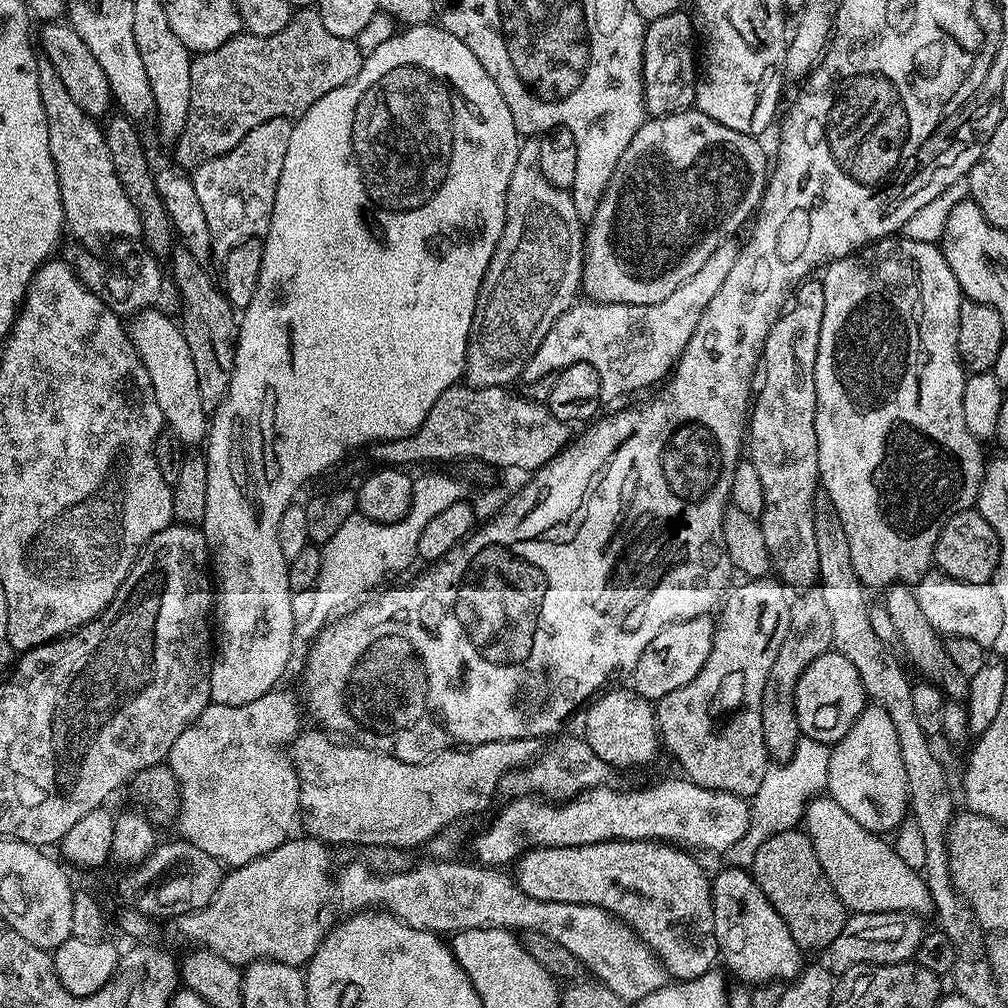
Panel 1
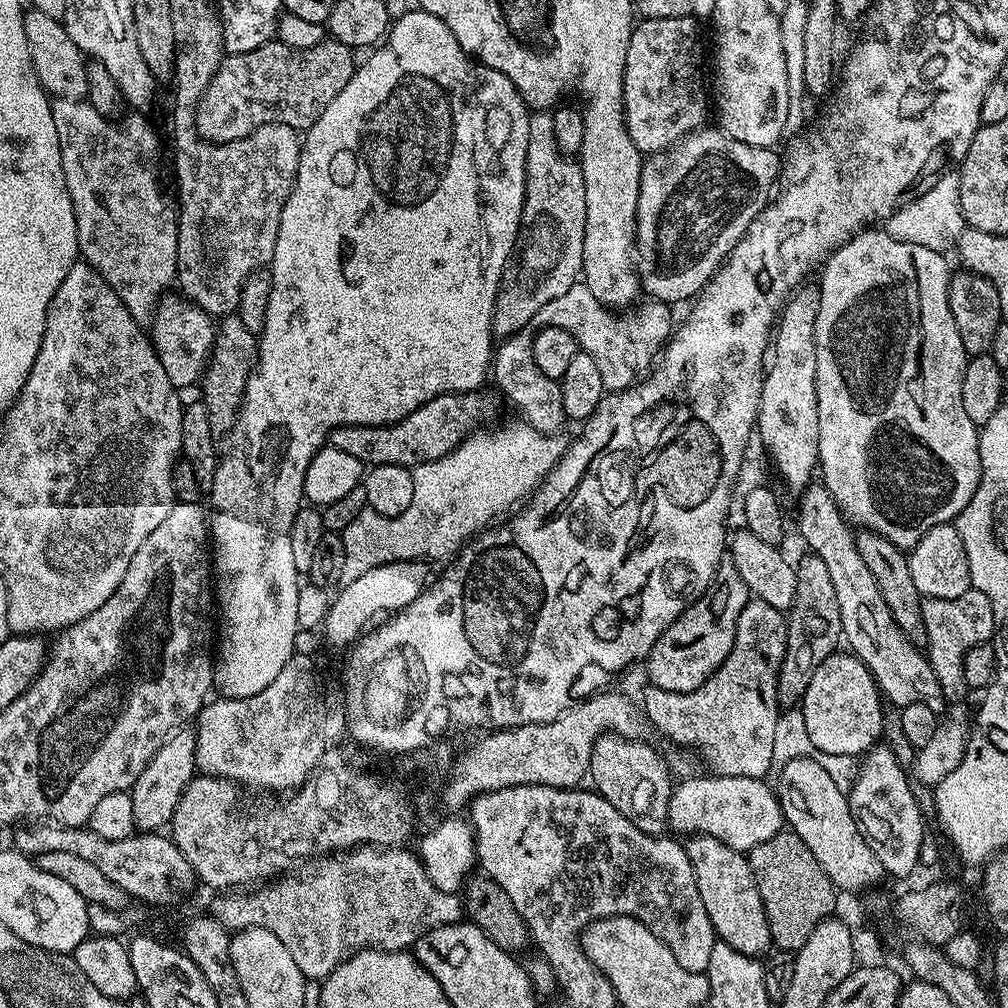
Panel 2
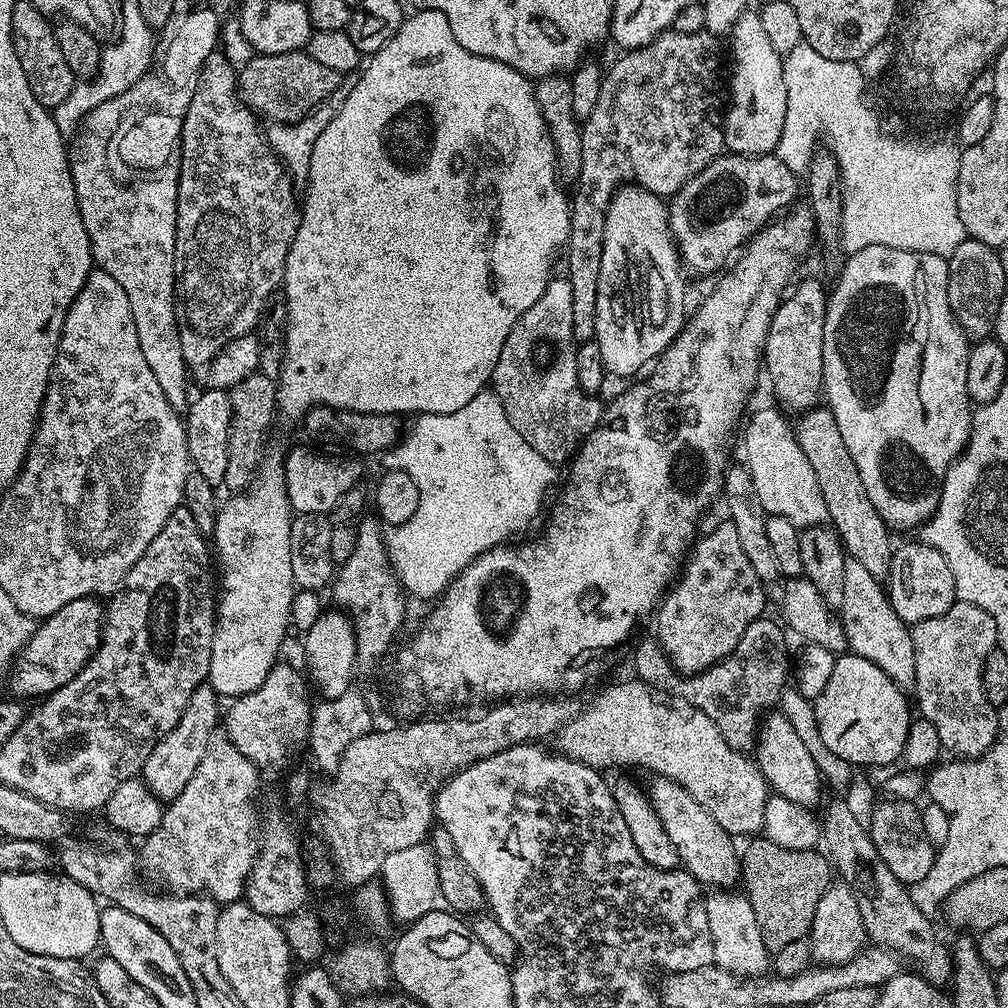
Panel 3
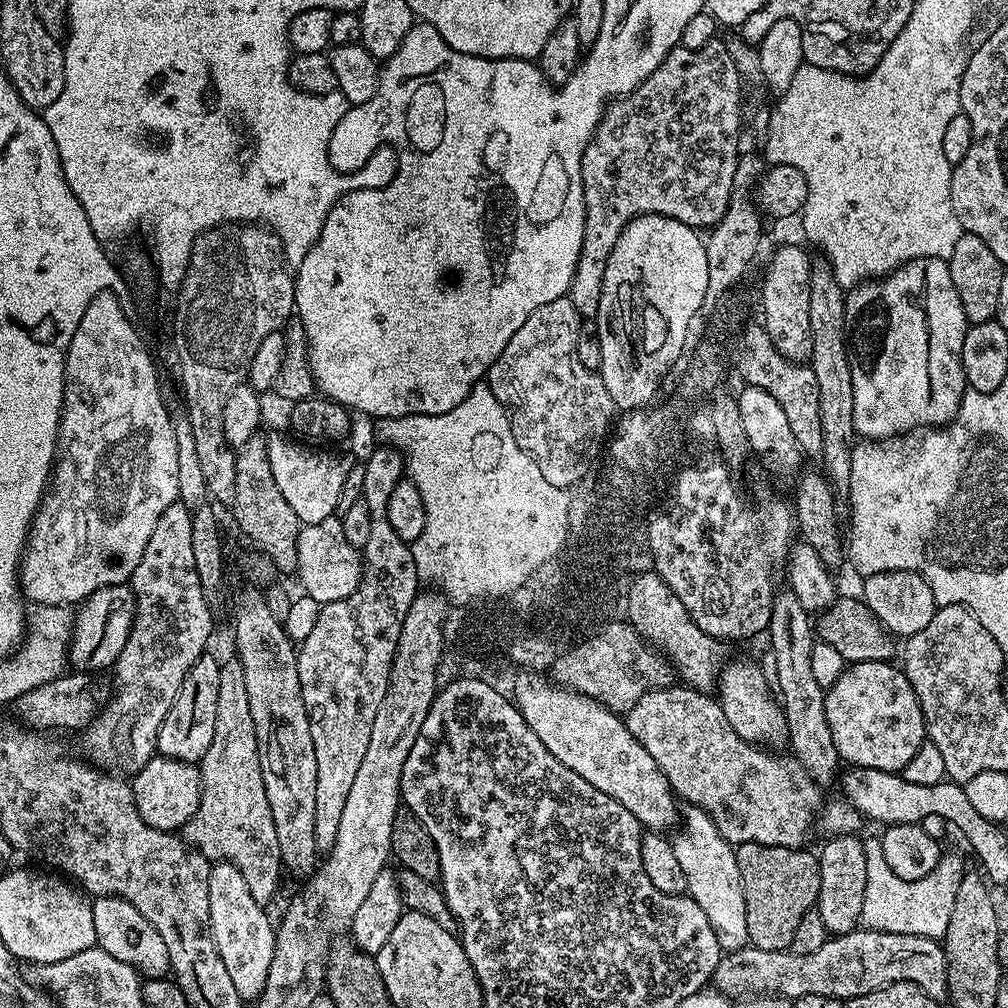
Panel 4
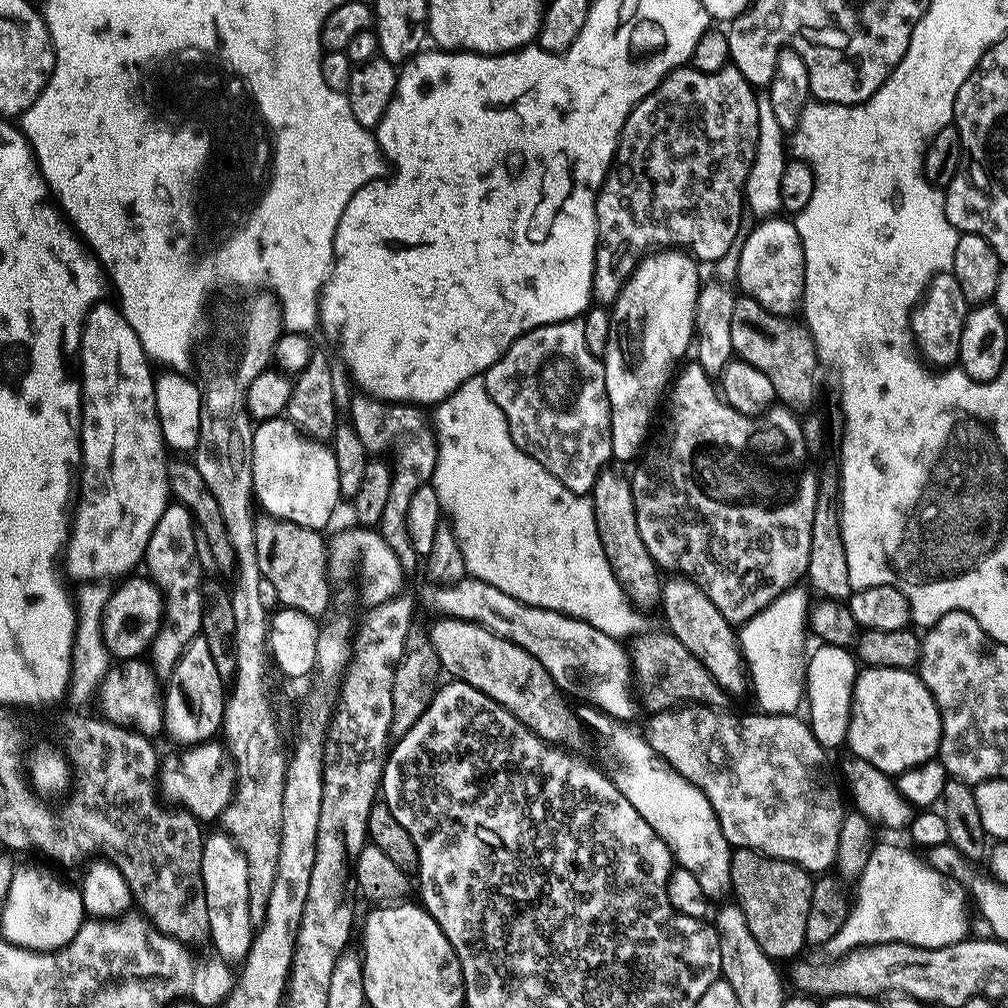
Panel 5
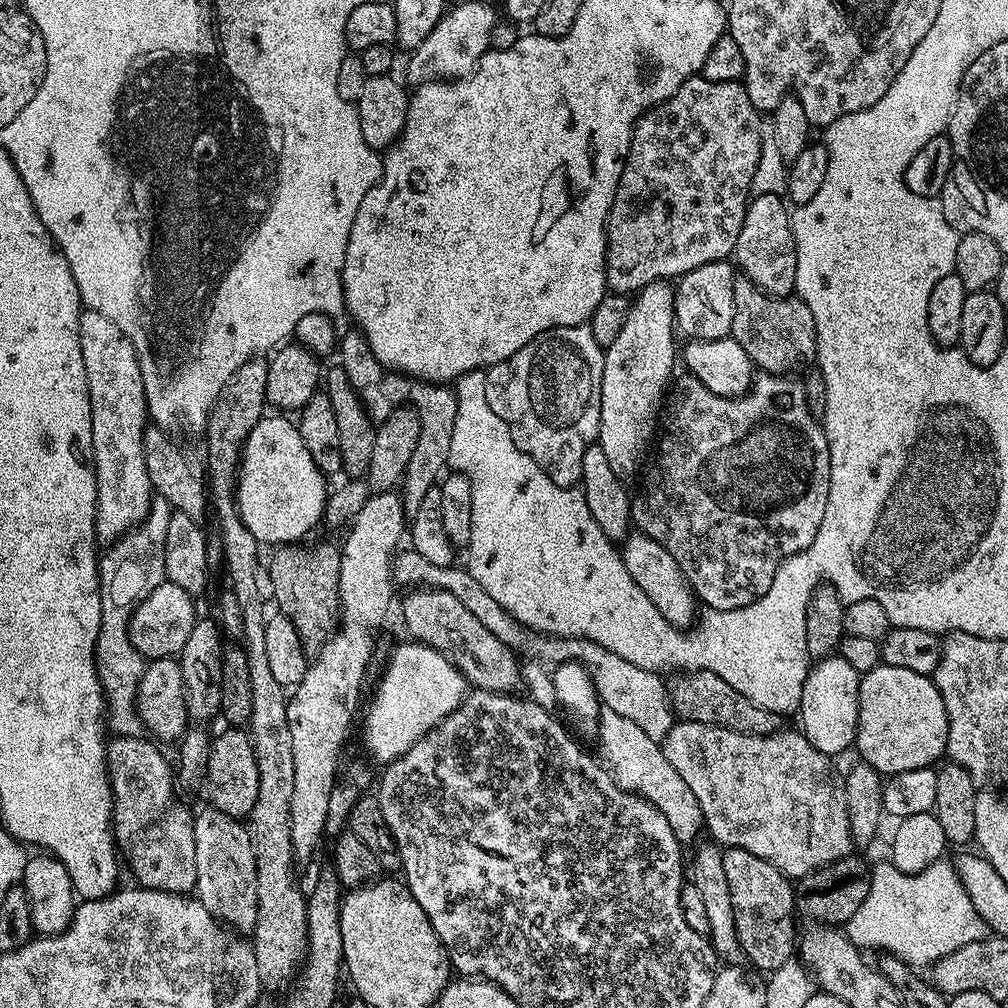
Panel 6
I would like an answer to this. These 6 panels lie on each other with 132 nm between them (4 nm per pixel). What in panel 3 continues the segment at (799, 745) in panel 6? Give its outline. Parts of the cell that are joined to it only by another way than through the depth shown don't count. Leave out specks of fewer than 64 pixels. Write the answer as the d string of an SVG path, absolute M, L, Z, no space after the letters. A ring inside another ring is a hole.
M629 678L621 684L610 685L589 708L587 705L573 720L569 720L559 730L555 740L555 747L563 755L573 757L591 768L605 770L615 764L641 764L649 768L649 773L678 782L678 786L692 795L694 802L710 810L710 818L714 818L714 822L718 822L718 826L726 829L733 838L748 838L763 829L770 789L755 759L748 757L747 760L741 749L730 747L726 738L722 738L718 726L714 726L714 722L710 722L702 710L683 702L669 702L650 684Z

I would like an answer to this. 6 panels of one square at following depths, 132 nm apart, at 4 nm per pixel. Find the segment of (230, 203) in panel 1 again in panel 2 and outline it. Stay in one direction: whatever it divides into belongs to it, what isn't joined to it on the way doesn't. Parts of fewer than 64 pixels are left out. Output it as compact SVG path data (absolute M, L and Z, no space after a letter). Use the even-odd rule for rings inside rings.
M176 96L172 100L172 152L176 155L176 192L180 195L180 208L178 204L178 254L176 255L176 280L178 281L179 291L187 299L207 312L213 318L223 318L231 316L236 311L240 301L240 291L246 282L246 278L254 271L263 269L271 265L272 255L274 254L274 242L278 242L278 226L282 218L282 206L286 202L292 186L296 181L296 171L298 170L298 158L300 157L300 146L302 140L298 135L297 129L281 124L267 124L258 126L246 138L238 138L234 142L225 144L212 144L196 132L195 123L190 119L190 100L184 96Z

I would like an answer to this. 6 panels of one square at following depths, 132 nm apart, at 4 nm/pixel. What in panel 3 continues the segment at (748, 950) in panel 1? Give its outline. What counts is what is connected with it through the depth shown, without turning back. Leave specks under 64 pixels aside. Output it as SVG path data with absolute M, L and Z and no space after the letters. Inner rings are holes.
M653 775L652 781L646 784L646 791L662 826L666 826L666 834L670 834L670 842L674 842L674 850L678 850L678 858L683 871L688 872L701 886L712 890L732 890L740 880L740 857L737 841L714 818L710 818L710 810L698 802L678 782L665 776Z

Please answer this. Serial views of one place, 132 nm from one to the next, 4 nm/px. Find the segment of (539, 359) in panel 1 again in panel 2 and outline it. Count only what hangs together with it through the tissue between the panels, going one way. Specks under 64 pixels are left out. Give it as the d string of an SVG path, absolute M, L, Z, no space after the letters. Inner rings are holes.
M583 282L570 286L570 290L566 290L564 300L566 301L563 305L564 316L560 312L554 313L553 316L541 315L538 320L539 327L562 326L562 330L570 333L576 339L579 351L594 358L608 392L621 392L623 388L631 388L637 383L642 374L653 367L658 353L667 345L674 331L674 324L668 321L666 313L656 309L659 307L655 303L647 302L648 304L644 305L641 303L632 310L637 312L629 311L627 314L617 315L615 311L602 310L602 305L596 301L594 294L590 294L590 290ZM628 314L629 316L624 316ZM656 320L660 323L657 332ZM515 332L511 338L505 339L504 344L495 349L494 359L490 365L491 375L496 375L496 384L500 392L516 407L516 412L523 423L528 424L538 432L556 434L566 424L564 407L562 406L562 390L559 383L542 374L538 366L530 362L530 352L520 343L526 338L524 332Z

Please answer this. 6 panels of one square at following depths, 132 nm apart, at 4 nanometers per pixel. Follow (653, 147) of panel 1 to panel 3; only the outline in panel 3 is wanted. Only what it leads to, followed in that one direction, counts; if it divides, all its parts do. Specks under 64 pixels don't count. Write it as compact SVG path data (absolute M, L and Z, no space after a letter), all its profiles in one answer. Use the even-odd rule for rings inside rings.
M721 154L715 156L701 172L694 174L694 178L690 178L690 182L686 182L686 186L682 186L676 191L676 195L671 197L668 204L668 225L683 267L688 270L693 268L696 272L717 271L716 273L719 273L733 259L737 250L743 249L744 245L765 224L769 223L777 214L783 213L793 203L791 200L796 196L796 180L798 180L797 173L789 170L774 154L767 156Z

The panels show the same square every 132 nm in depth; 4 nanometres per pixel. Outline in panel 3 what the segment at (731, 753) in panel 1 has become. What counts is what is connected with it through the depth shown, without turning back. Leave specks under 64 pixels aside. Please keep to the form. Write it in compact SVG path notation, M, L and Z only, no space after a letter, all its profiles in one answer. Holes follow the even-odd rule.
M768 619L750 622L746 626L746 634L742 634L738 646L734 646L725 660L719 660L706 671L695 674L677 672L662 650L659 640L644 640L632 656L632 664L636 667L635 679L652 685L653 689L677 701L702 710L702 714L706 714L706 718L710 718L710 722L718 726L722 738L726 738L730 747L751 749L758 739L762 717L773 706L779 705L780 695L790 680L790 654L788 658L785 629Z

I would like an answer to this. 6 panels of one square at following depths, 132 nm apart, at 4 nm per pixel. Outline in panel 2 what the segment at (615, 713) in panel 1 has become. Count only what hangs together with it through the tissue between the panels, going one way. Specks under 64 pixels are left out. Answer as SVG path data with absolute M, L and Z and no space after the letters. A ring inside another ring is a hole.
M605 734L598 738L590 754L588 776L591 787L599 792L618 814L630 818L638 830L651 836L661 835L668 823L668 807L674 787L674 776L669 763L660 757L656 748L647 744L647 739Z

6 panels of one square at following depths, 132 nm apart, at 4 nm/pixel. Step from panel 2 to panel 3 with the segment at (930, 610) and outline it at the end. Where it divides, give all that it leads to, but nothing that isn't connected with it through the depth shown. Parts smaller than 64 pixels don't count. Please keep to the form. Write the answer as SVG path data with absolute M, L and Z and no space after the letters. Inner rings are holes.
M959 602L938 618L926 618L911 625L914 642L914 704L919 715L938 729L940 747L949 757L975 760L996 740L1000 729L998 710L986 698L982 666L998 646L994 618L973 604Z

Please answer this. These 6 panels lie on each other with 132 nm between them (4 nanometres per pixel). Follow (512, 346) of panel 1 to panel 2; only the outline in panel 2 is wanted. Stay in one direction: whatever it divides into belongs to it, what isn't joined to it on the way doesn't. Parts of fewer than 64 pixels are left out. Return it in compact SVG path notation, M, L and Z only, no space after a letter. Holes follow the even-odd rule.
M536 110L528 117L528 141L526 142L526 182L524 183L524 209L520 219L522 235L508 261L508 267L500 278L500 289L492 311L492 335L511 338L515 332L524 332L527 324L545 311L547 304L564 300L566 290L578 282L584 263L582 242L586 222L586 182L582 182L582 170L571 156L564 156L554 142L554 122L551 111Z

